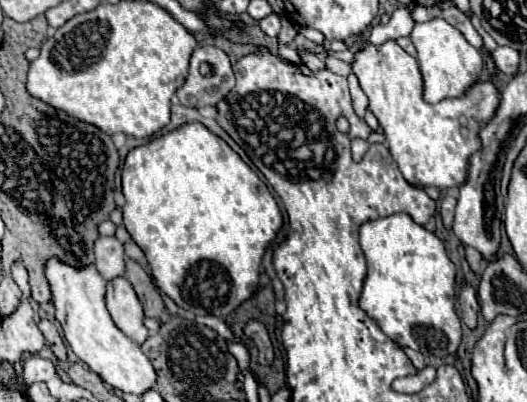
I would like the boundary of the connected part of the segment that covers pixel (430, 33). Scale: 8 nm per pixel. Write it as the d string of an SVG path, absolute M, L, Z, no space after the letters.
M434 18L422 24L416 24L410 34L416 52L418 52L418 64L424 76L424 100L426 102L440 102L444 98L456 98L466 92L466 88L478 80L484 62L480 52L468 44L464 34L450 26L442 18Z

